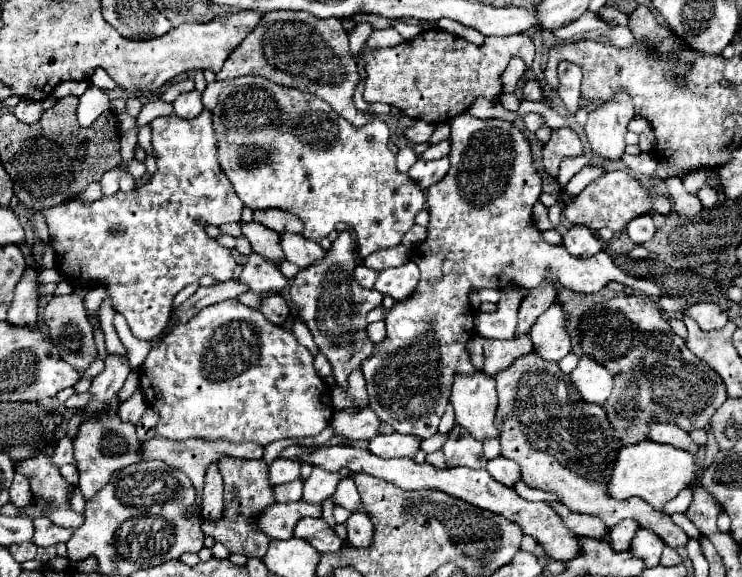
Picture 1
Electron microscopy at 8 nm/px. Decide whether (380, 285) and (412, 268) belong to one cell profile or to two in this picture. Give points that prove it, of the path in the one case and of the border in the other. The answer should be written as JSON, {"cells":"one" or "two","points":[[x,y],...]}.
{"cells":"one","points":[[380,283]]}

